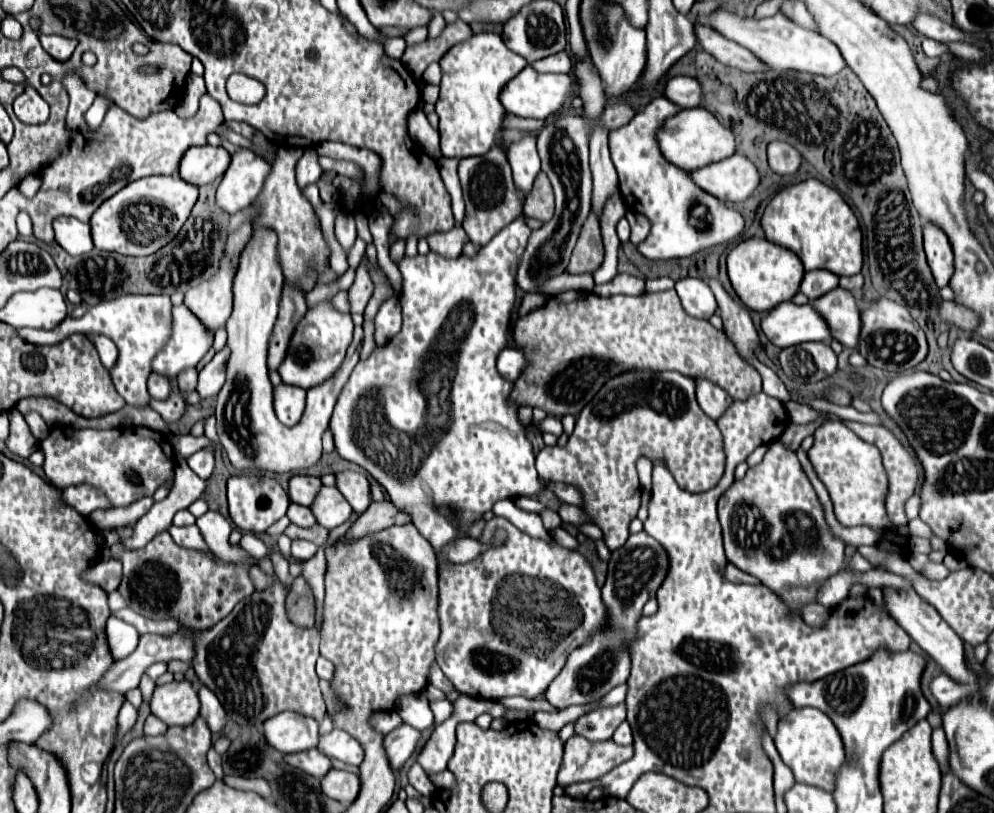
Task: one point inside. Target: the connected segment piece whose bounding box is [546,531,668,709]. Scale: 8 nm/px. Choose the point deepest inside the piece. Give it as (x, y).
(635, 570)

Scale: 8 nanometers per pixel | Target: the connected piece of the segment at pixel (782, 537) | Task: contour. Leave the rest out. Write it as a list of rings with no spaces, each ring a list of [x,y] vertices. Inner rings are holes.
[[[780,439],[770,445],[762,463],[748,469],[744,479],[734,481],[734,485],[720,497],[718,519],[722,523],[726,559],[744,573],[754,575],[768,589],[772,589],[794,617],[800,615],[800,607],[816,601],[818,591],[812,585],[820,587],[822,583],[826,583],[826,579],[846,567],[844,541],[838,539],[828,527],[828,521],[824,519],[824,507],[812,483],[808,481],[794,449],[786,447]]]

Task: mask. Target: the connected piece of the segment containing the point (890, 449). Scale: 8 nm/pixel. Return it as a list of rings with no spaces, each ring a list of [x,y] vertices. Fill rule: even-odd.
[[[846,423],[848,429],[852,429],[860,439],[876,445],[882,455],[882,462],[889,480],[889,491],[886,498],[885,505],[890,507],[890,521],[894,525],[904,525],[906,515],[904,515],[904,503],[906,499],[914,493],[918,479],[920,479],[920,467],[916,461],[916,454],[913,449],[907,449],[890,431],[886,431],[884,427],[878,425],[864,425],[864,423]]]

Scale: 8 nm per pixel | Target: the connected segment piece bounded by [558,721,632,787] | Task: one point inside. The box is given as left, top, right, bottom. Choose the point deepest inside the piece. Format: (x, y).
(583, 761)

